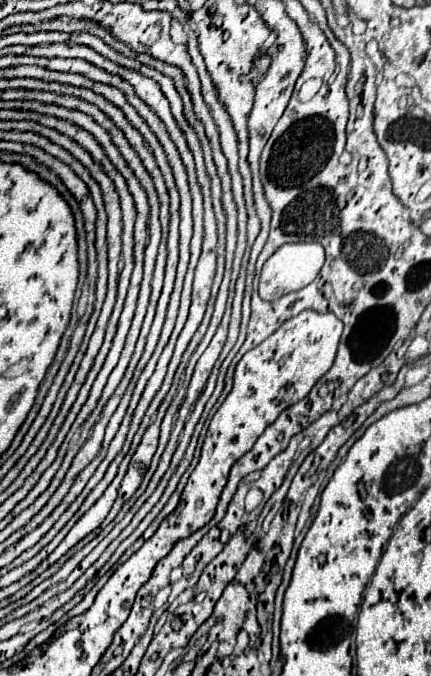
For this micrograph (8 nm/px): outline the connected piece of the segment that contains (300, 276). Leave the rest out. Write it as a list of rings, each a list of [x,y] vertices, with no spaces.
[[[286,243],[266,263],[260,273],[260,295],[282,295],[282,291],[294,291],[312,283],[324,265],[324,247],[320,243]]]

